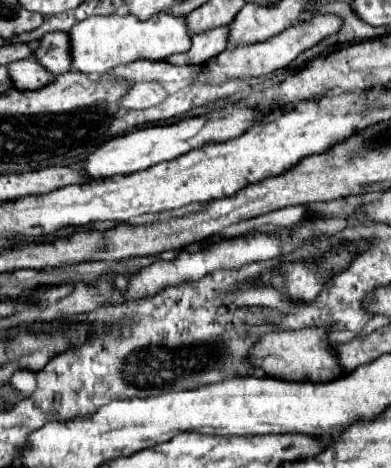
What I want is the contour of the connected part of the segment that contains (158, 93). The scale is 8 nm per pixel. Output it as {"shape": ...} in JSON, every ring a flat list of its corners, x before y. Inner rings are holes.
{"shape":[[131,84,127,96,123,96,121,106,127,110,141,110,161,104,167,98,167,92,159,84]]}

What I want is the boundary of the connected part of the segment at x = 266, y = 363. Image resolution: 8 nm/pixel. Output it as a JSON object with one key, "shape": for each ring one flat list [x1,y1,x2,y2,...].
{"shape":[[303,328,303,330,283,330,269,332,257,340,247,356,247,364,253,370,261,370,265,376,273,376,289,382,327,382,339,378,341,370,335,360,331,346,325,344,325,328]]}

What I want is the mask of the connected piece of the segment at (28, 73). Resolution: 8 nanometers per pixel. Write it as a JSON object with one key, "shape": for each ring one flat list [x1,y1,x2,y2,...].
{"shape":[[35,58,11,62,7,68,9,68,11,82,17,90,39,90,47,86,51,80,51,74]]}

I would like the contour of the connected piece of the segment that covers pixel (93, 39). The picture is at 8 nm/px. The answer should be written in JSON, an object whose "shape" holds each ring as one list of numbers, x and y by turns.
{"shape":[[159,12,151,16,151,20,135,20,135,16,131,14,89,16,83,22,75,24,69,30,69,36,73,68,89,76,107,74,121,64,129,64,141,58,163,60,171,54,185,52,187,48,191,48,191,32,187,28,187,18,171,16,169,12]]}

